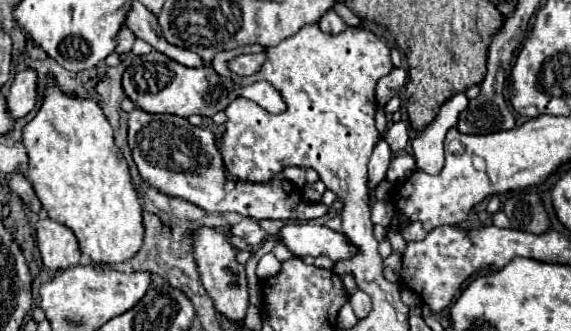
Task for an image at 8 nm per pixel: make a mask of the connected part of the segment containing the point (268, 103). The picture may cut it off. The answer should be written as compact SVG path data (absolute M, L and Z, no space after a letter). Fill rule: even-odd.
M151 51L147 55L137 57L123 73L121 85L125 95L135 103L135 107L139 107L145 113L171 113L179 117L191 117L191 115L211 117L217 111L223 111L239 95L255 101L269 113L285 111L285 103L271 83L257 81L249 87L237 87L231 79L219 77L211 65L189 69L159 51Z

